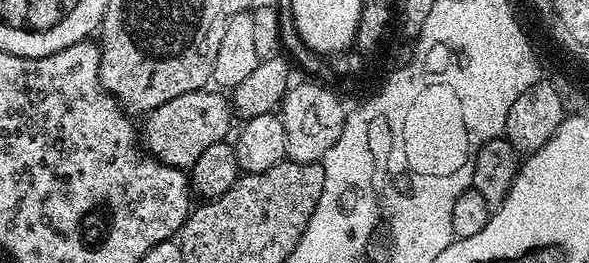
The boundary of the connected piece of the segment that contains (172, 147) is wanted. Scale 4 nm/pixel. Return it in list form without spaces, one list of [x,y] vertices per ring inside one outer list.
[[[204,89],[181,93],[181,97],[165,101],[165,105],[150,112],[144,119],[147,120],[144,121],[143,127],[141,123],[142,146],[144,143],[151,150],[148,152],[160,163],[190,169],[197,157],[201,157],[201,153],[209,149],[209,145],[222,143],[232,134],[233,107],[226,94],[215,89]]]

